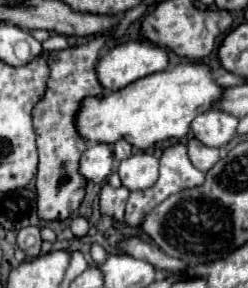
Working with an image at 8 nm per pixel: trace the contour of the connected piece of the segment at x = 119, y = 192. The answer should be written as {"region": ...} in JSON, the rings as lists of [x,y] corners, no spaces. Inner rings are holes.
{"region":[[[103,184],[103,188],[101,188],[101,200],[99,200],[101,212],[113,216],[119,222],[123,222],[123,212],[125,212],[127,196],[129,196],[129,190],[125,186],[113,190],[109,184]]]}

